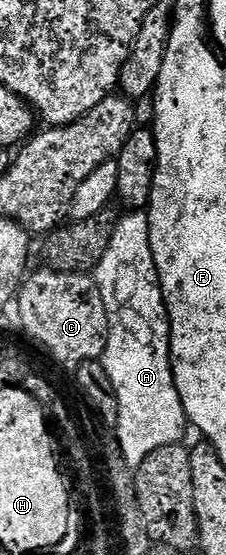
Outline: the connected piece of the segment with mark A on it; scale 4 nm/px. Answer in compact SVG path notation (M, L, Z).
M126 212L118 223L113 223L108 234L104 260L94 271L94 283L100 288L100 296L104 300L104 308L108 312L108 340L106 351L100 359L102 367L108 372L108 380L112 380L112 388L118 401L118 421L116 437L122 455L132 468L144 464L144 460L156 448L177 446L183 441L188 423L184 404L180 400L180 392L176 392L176 384L172 376L170 363L170 317L166 315L166 301L162 295L162 285L158 279L158 269L152 256L150 243L150 216L146 212Z

